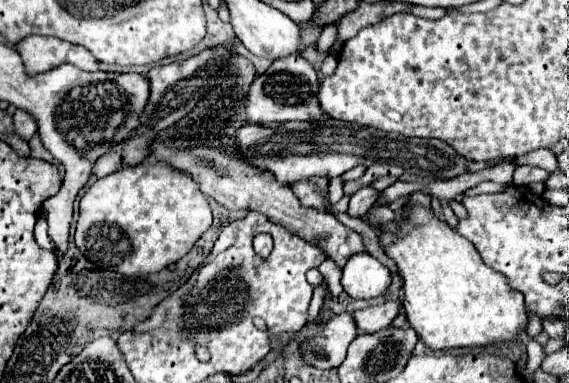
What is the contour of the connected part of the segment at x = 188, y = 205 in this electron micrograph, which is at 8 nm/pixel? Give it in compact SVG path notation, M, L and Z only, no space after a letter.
M140 163L98 179L80 199L76 247L88 261L122 275L146 275L182 259L212 225L212 211L198 183L168 165Z

